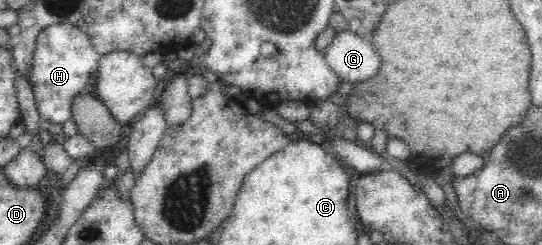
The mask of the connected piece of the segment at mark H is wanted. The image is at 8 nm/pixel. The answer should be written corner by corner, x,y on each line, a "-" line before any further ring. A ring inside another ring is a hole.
68,23
45,26
36,38
36,48
32,56
31,77
28,78
40,118
49,124
63,125
71,119
71,100
76,93
89,88
90,77
99,68
101,54
90,42
90,37
76,25

